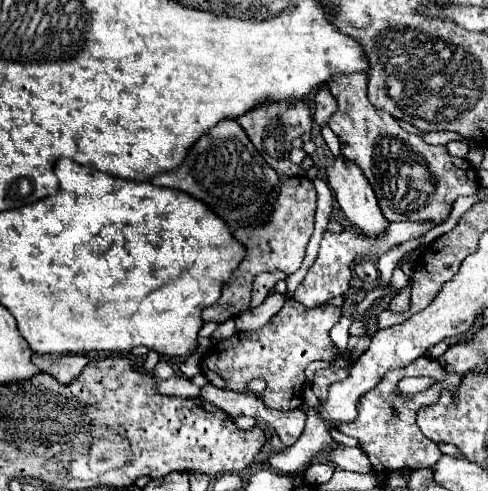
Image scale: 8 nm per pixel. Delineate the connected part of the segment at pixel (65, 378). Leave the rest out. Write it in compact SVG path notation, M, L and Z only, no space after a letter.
M33 355L33 363L37 367L41 367L43 373L53 375L61 383L69 383L87 365L87 357L83 357L83 355L51 355L51 357Z

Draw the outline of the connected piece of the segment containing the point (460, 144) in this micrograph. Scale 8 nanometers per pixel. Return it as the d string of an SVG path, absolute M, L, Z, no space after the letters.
M463 140L451 141L448 144L446 144L446 148L452 156L463 158L463 159L467 157L467 154L470 150L467 143Z

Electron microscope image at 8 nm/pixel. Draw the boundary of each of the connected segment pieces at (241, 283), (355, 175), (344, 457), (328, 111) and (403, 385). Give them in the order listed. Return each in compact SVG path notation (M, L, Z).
M291 177L289 181L279 185L279 197L275 203L275 211L271 215L271 221L265 227L247 227L235 231L235 239L247 247L243 261L239 267L233 271L233 277L223 285L221 297L215 305L203 311L203 323L225 323L227 319L233 317L233 305L235 305L235 317L245 313L249 303L251 303L251 289L253 289L253 279L259 273L283 271L287 275L295 273L305 257L305 247L307 241L313 233L313 223L315 223L315 187L307 177Z
M337 159L329 169L327 169L327 179L329 179L329 187L335 191L335 197L337 197L337 203L339 207L343 209L345 217L357 227L361 229L367 237L371 239L379 239L385 235L387 227L389 227L389 221L381 215L381 207L377 203L377 197L369 185L369 181L365 179L365 175L361 173L361 169L355 165L355 163L349 163L347 159L343 161Z
M337 445L327 453L327 461L333 461L337 469L345 471L357 471L357 473L371 473L371 463L365 453L361 453L359 447L345 447Z
M321 87L321 89L317 91L317 95L315 95L315 105L317 105L317 109L315 109L315 123L323 127L323 125L329 123L329 117L337 111L337 103L335 103L335 99L333 99L333 95L329 93L327 87Z
M407 377L407 379L399 381L399 391L403 395L413 395L413 393L425 391L431 383L433 383L433 379L429 379L429 377Z

